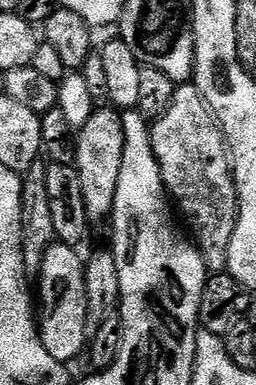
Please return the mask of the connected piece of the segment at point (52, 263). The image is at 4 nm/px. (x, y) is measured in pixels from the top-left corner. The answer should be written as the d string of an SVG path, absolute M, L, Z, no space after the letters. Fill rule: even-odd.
M55 242L46 255L42 257L42 265L38 282L40 282L40 295L38 291L38 334L46 353L54 357L54 361L65 365L71 364L71 359L76 359L85 354L86 344L89 342L90 333L86 329L86 281L84 280L85 260L80 259L81 252L74 247L67 247L65 243Z

